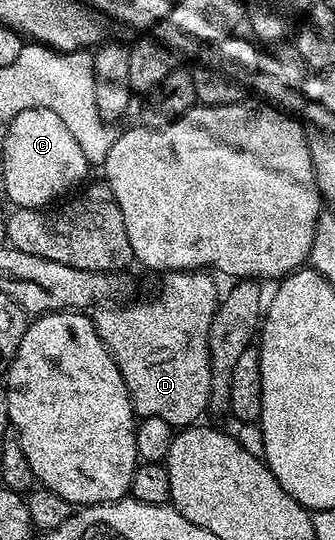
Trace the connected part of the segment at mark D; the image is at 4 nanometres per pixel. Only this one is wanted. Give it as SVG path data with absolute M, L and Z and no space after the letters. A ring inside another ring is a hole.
M207 270L170 271L161 278L164 280L160 283L160 299L144 299L141 303L129 302L127 305L100 305L91 312L90 318L94 329L98 333L98 337L102 337L102 345L106 345L110 357L114 357L114 365L118 365L118 369L126 381L128 396L132 398L132 409L137 416L154 417L157 415L162 417L162 421L166 421L174 429L183 429L193 426L199 420L196 418L203 411L207 412L209 410L208 402L212 396L212 370L210 369L210 357L208 356L208 330L218 306L218 291L216 295L216 283L211 277L213 278Z

